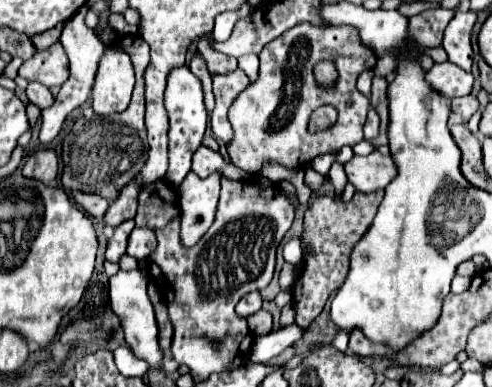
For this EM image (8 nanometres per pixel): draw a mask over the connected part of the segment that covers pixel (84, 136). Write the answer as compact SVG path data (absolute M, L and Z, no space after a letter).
M125 34L119 36L117 46L123 48L133 62L135 68L135 90L131 104L127 112L111 114L111 116L101 116L101 114L91 114L83 116L75 122L73 130L65 136L63 140L63 174L61 182L67 190L83 190L83 192L93 192L99 194L107 200L115 200L119 190L135 178L135 174L143 168L143 162L147 160L147 132L145 132L145 84L143 84L143 72L149 64L149 44L143 42L139 34Z

